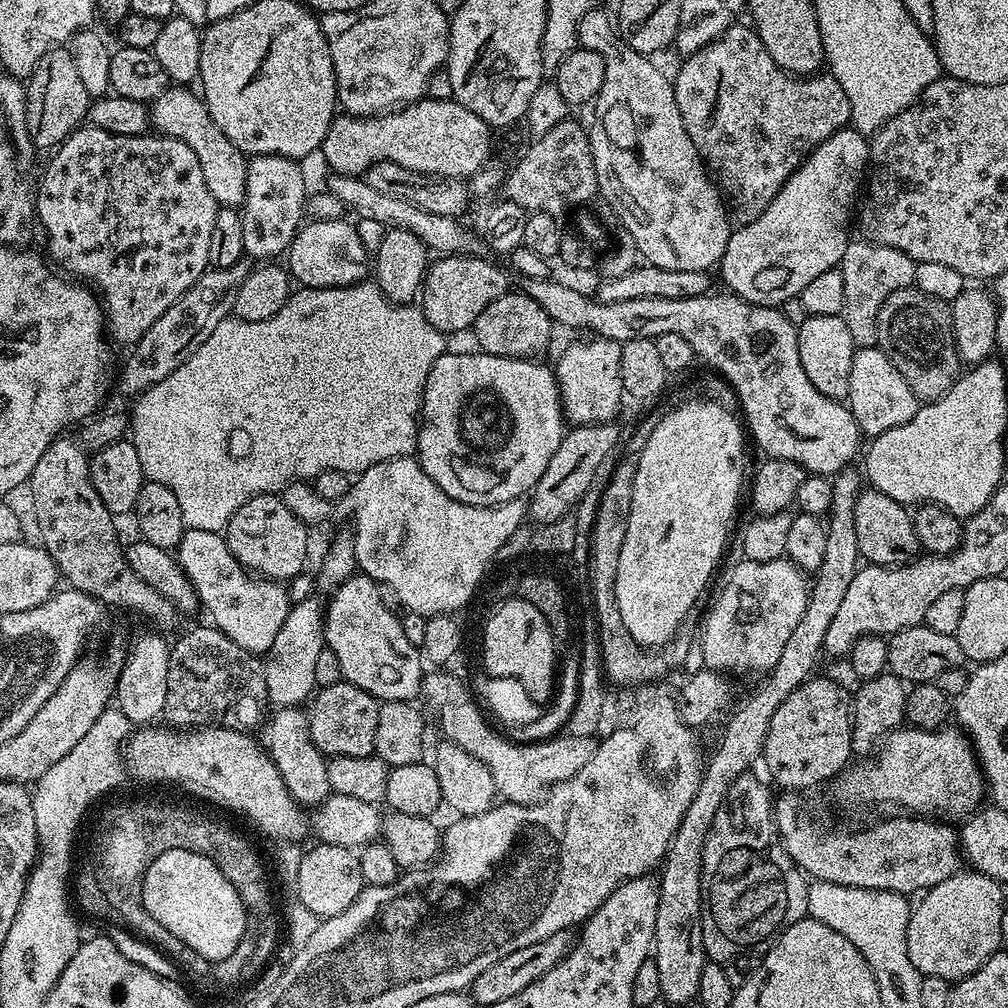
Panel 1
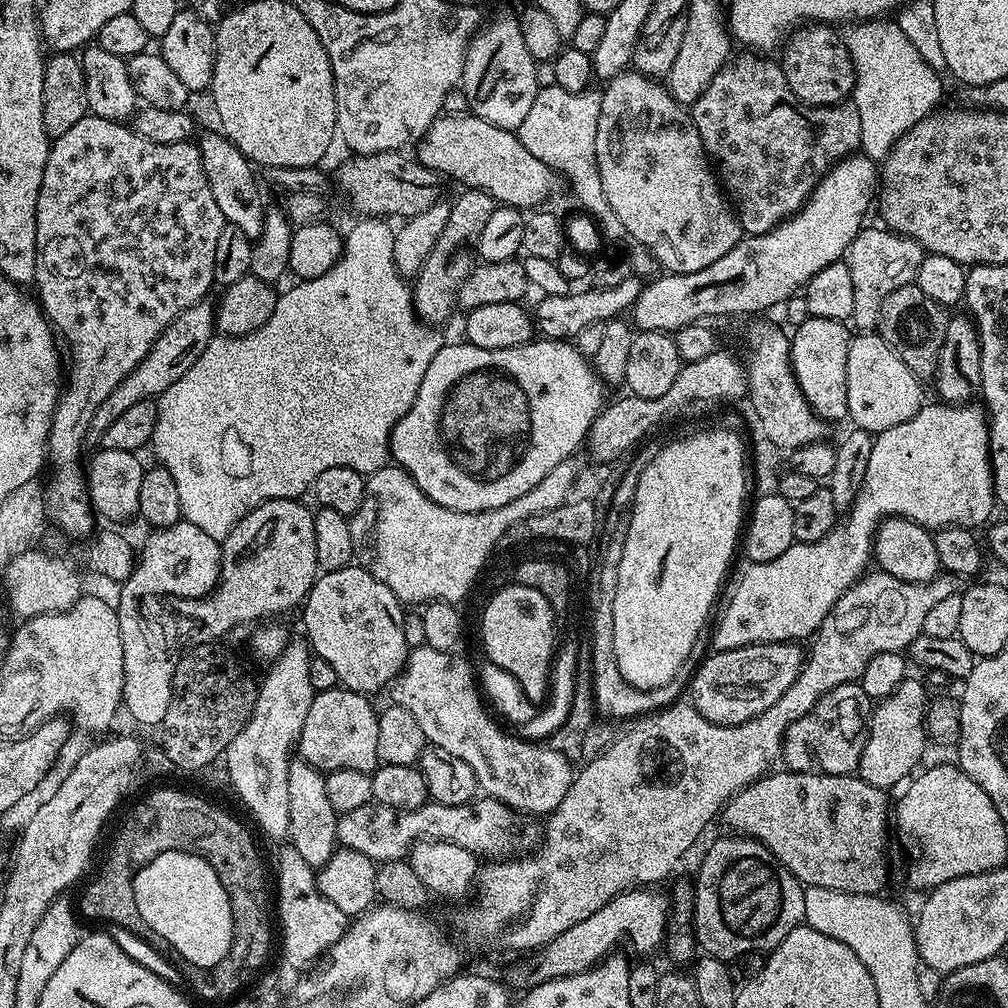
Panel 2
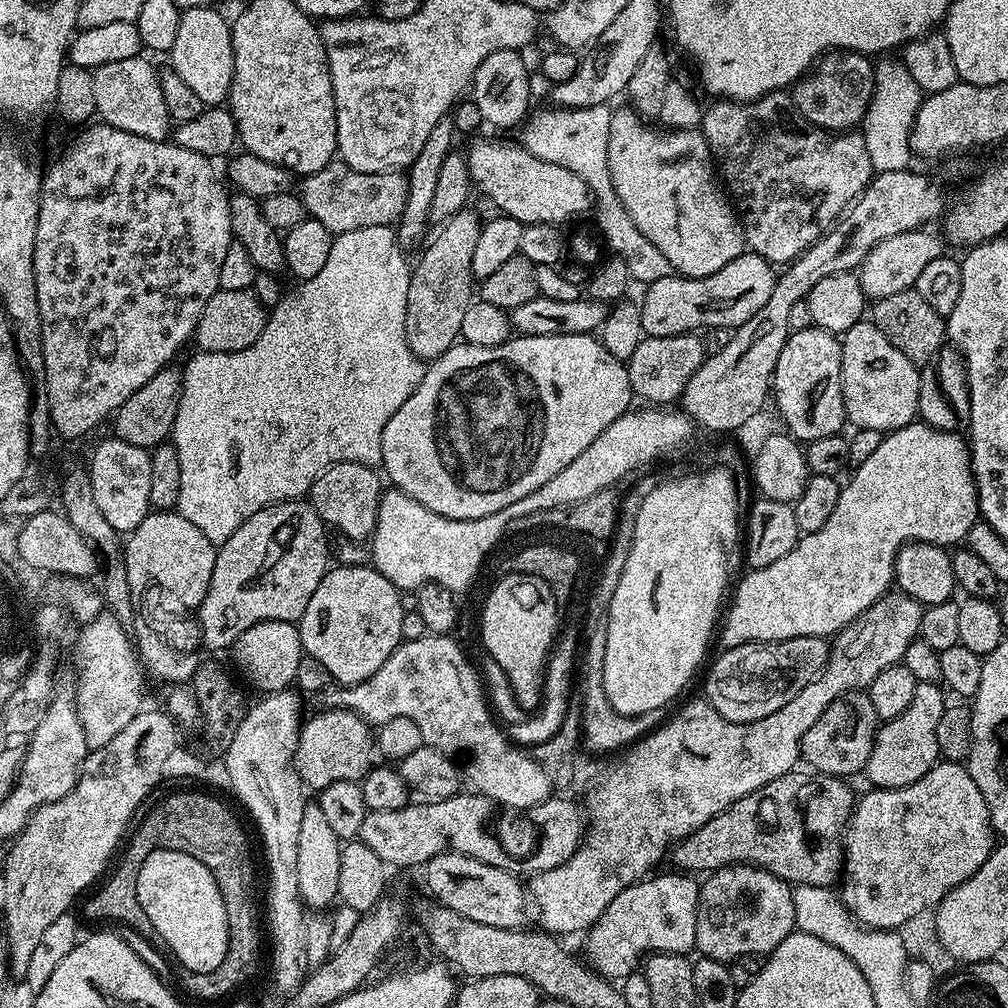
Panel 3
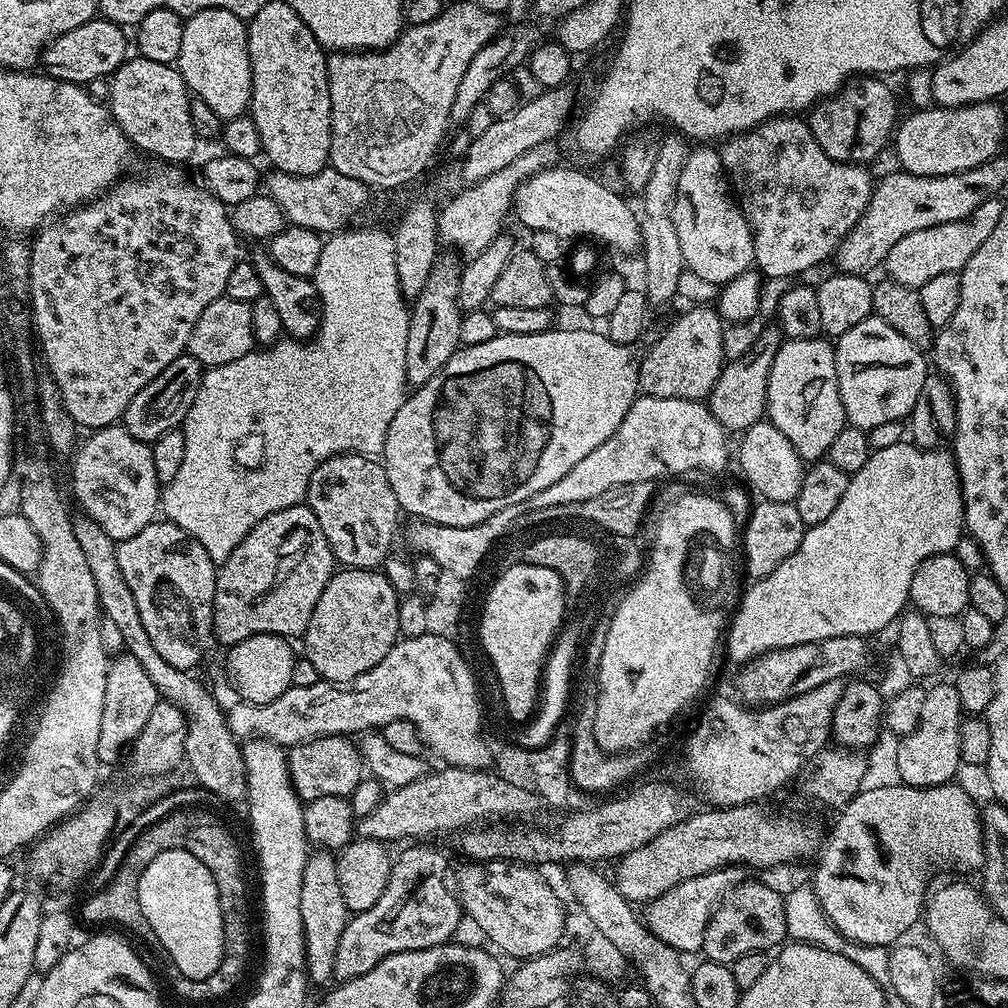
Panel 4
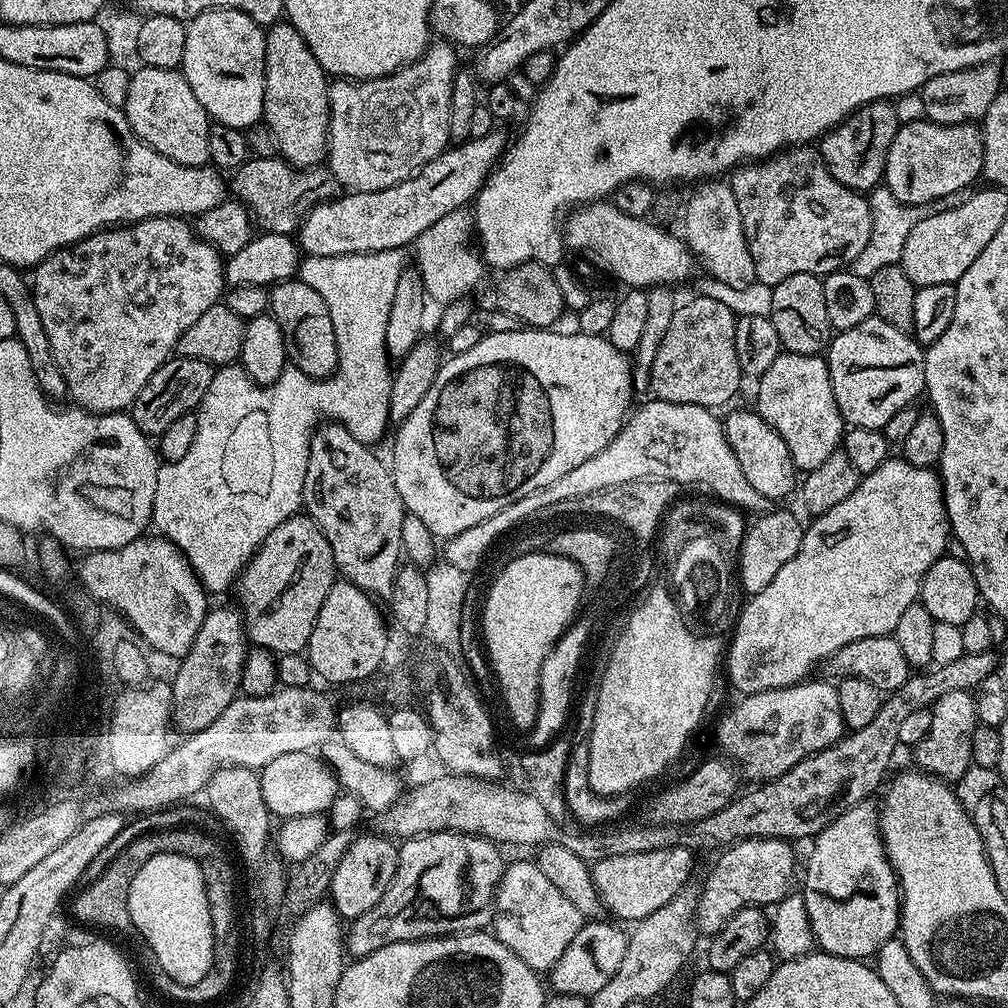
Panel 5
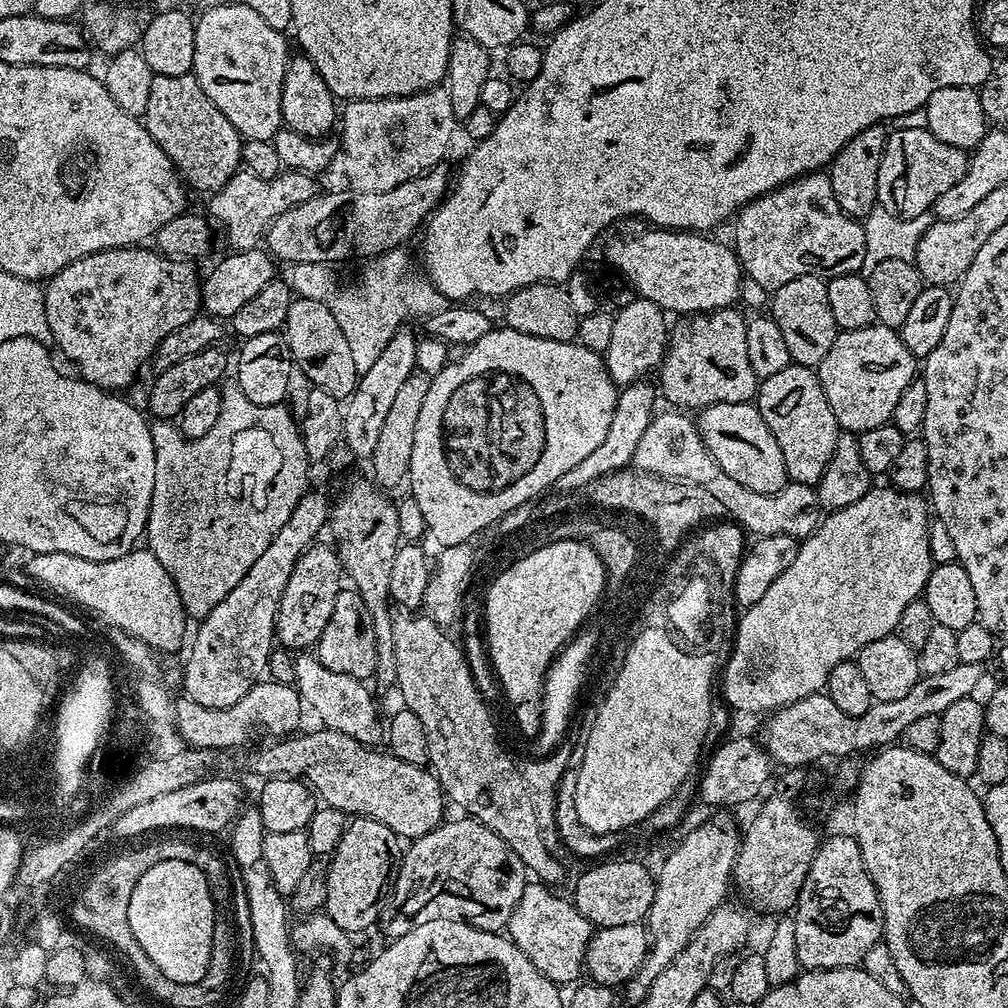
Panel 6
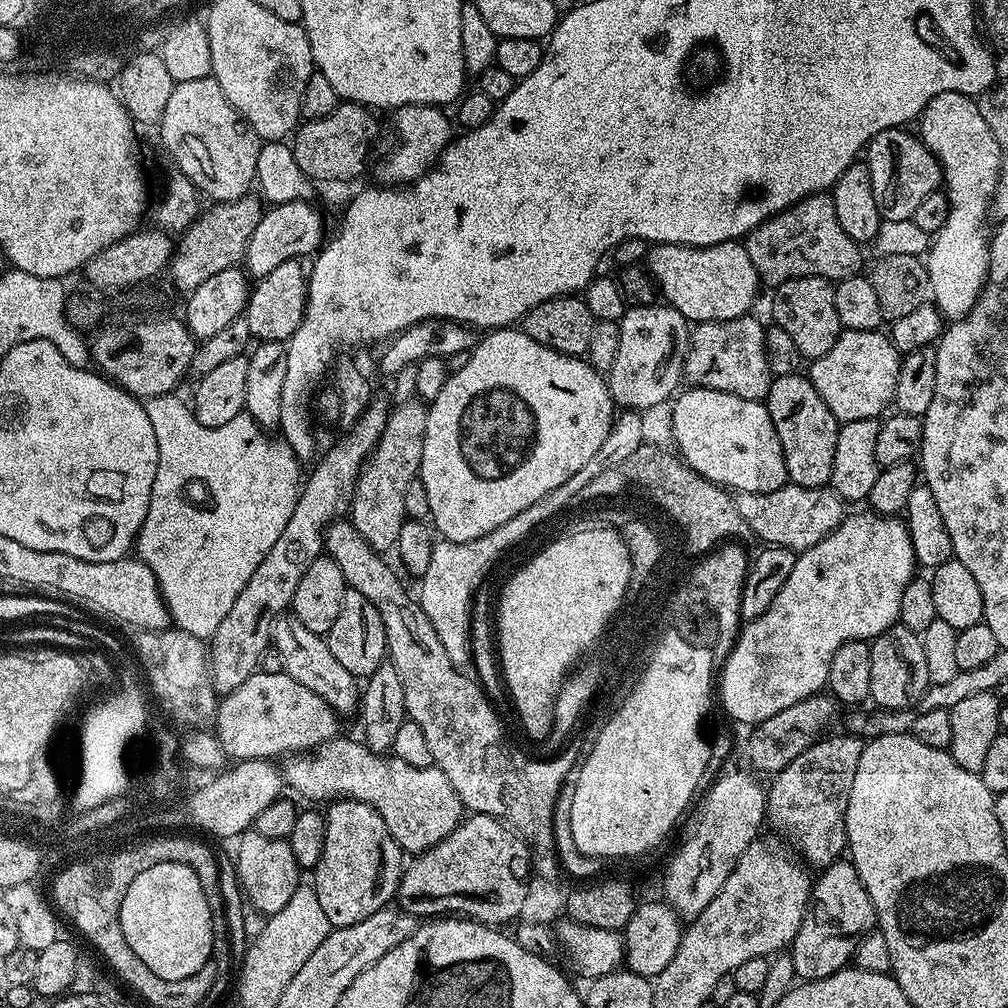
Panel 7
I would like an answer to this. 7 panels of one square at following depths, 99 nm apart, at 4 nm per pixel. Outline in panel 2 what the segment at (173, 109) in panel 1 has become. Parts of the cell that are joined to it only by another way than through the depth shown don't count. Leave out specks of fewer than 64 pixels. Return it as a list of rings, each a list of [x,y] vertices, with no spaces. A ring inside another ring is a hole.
[[[216,130],[206,133],[198,140],[198,147],[206,178],[210,182],[210,191],[214,194],[214,202],[218,202],[218,210],[222,210],[224,223],[238,226],[238,230],[242,230],[242,234],[250,238],[262,234],[266,203],[264,204],[264,196],[260,193],[260,184],[256,181],[257,169],[252,161],[247,160],[238,146],[231,144]]]

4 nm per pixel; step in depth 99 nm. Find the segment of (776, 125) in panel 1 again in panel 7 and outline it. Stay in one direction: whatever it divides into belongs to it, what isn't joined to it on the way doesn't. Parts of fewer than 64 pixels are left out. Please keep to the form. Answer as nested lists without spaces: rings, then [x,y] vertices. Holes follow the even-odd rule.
[[[813,194],[772,217],[765,224],[760,224],[742,240],[746,254],[750,254],[750,262],[754,262],[754,270],[760,275],[761,285],[775,286],[784,284],[787,280],[793,280],[799,276],[821,276],[833,282],[839,282],[851,276],[861,275],[864,264],[864,256],[861,245],[856,244],[842,230],[838,222],[838,214],[834,214],[834,202],[831,195]]]

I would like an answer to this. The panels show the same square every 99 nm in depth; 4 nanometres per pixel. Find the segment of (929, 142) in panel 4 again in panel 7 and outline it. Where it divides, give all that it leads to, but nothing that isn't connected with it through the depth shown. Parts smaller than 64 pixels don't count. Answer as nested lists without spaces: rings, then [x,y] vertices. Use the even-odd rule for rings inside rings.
[[[891,128],[878,133],[867,146],[866,163],[873,183],[874,202],[884,220],[911,220],[919,203],[939,191],[943,183],[943,172],[936,156],[923,140],[904,128]]]

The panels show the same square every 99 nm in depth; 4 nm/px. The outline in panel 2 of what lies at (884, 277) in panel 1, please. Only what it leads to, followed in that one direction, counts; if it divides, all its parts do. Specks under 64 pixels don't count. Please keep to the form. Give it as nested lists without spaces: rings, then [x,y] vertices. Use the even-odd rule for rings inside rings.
[[[883,226],[861,228],[846,253],[850,278],[854,281],[851,327],[856,327],[856,330],[875,329],[882,302],[886,302],[886,298],[890,298],[894,290],[915,281],[916,271],[918,266],[922,266],[925,255],[924,248],[918,242],[914,242],[914,238],[903,236]]]

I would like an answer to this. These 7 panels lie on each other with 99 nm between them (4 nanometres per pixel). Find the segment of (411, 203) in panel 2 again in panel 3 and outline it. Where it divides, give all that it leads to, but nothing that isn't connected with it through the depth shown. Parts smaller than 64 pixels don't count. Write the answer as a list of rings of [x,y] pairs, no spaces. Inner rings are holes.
[[[334,158],[322,170],[303,177],[298,184],[298,195],[309,217],[333,234],[362,230],[362,226],[392,226],[404,209],[408,193],[407,175],[399,171],[362,173]]]

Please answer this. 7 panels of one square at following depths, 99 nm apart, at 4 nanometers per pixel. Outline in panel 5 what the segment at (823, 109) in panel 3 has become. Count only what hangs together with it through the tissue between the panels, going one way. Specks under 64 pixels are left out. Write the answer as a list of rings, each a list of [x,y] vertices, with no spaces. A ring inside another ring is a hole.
[[[875,100],[862,106],[853,116],[847,116],[839,126],[820,137],[820,156],[830,174],[834,174],[842,186],[868,194],[885,179],[887,154],[901,125],[895,108],[892,100]]]

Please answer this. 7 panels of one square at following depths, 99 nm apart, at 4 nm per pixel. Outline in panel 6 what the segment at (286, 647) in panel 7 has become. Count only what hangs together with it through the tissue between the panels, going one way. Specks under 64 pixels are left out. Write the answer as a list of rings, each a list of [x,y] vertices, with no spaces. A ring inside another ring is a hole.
[[[315,654],[296,656],[294,666],[296,675],[295,689],[300,693],[301,701],[316,711],[316,716],[323,727],[341,731],[356,738],[358,742],[376,746],[382,740],[382,716],[376,709],[376,700],[365,681],[350,674],[338,674],[338,670],[328,670]],[[380,740],[380,743],[378,743]]]

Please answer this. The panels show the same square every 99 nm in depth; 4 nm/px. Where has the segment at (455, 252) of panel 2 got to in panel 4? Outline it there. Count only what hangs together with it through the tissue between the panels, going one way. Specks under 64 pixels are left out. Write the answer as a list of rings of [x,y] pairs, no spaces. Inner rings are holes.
[[[455,255],[437,259],[435,265],[430,270],[430,276],[426,278],[426,286],[416,295],[416,299],[411,301],[408,314],[408,333],[406,334],[406,378],[413,389],[422,387],[461,347],[460,342],[460,317],[462,309],[458,302],[458,282],[460,281],[461,265],[456,264]]]

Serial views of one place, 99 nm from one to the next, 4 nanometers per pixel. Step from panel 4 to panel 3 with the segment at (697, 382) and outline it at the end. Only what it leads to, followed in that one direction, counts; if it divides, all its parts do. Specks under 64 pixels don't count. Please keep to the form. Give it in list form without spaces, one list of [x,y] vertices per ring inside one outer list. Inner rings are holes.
[[[683,332],[677,336],[645,336],[638,342],[638,350],[626,361],[630,374],[630,386],[652,406],[668,406],[679,401],[686,382],[706,359],[705,341],[699,335]],[[673,400],[673,402],[671,401]]]

